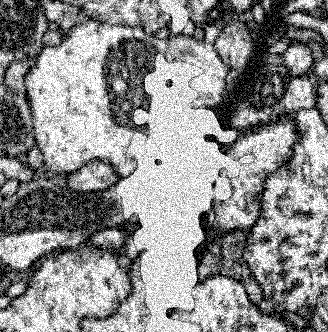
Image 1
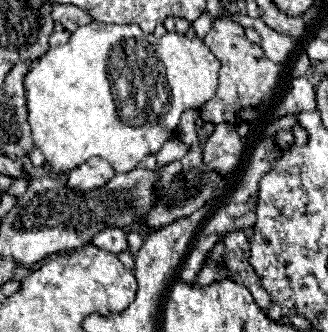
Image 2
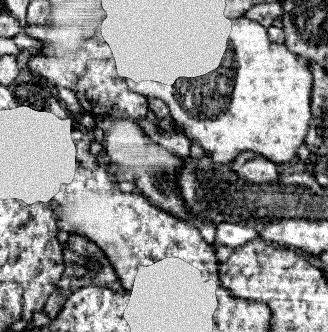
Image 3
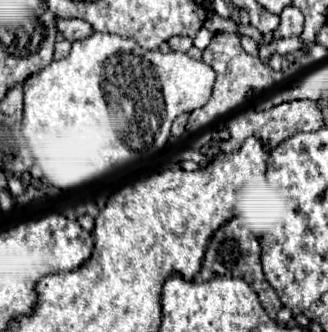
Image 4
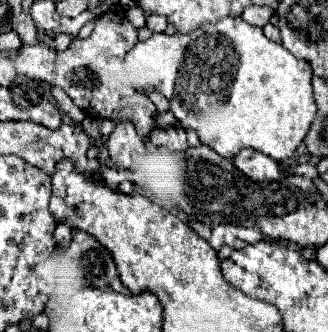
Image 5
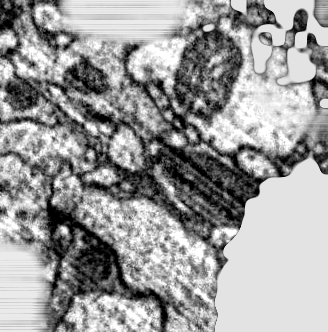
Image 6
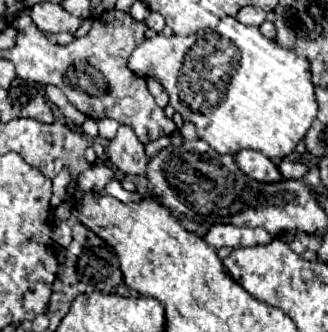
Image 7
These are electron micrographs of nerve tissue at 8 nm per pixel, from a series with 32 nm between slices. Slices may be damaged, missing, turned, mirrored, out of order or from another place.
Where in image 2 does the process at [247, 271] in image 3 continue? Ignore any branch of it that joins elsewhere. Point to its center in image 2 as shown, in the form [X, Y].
[36, 323]

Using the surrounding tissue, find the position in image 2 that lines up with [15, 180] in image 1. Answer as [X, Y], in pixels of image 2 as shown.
[20, 181]

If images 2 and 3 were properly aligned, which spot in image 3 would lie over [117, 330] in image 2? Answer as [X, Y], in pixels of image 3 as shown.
[239, 320]

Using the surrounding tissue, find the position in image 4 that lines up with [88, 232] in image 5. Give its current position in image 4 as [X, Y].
[229, 215]

